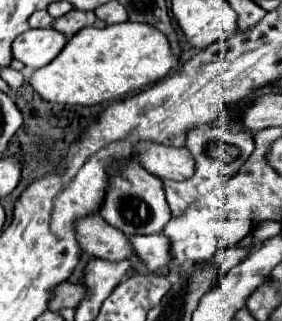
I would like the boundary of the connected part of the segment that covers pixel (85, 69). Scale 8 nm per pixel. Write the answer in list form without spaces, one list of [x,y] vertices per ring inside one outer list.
[[[125,21],[103,29],[85,27],[73,35],[63,51],[29,77],[31,87],[45,99],[65,105],[99,105],[139,91],[163,79],[179,59],[171,53],[167,37],[151,25]]]

